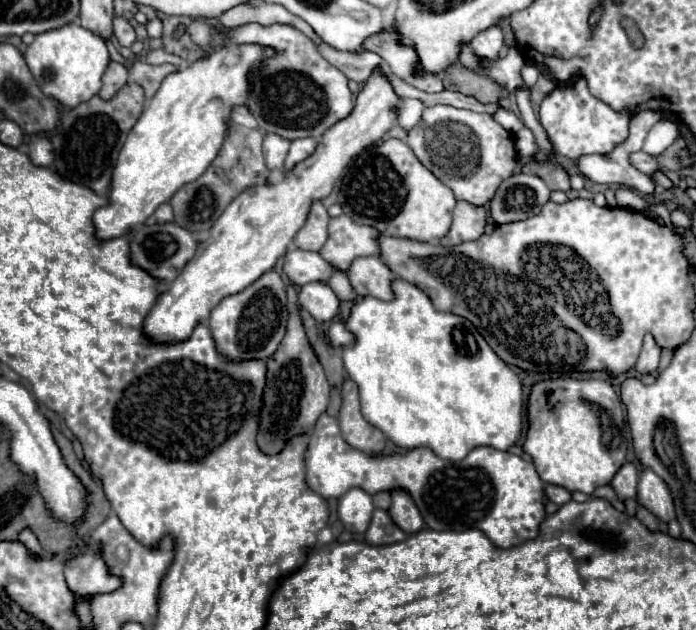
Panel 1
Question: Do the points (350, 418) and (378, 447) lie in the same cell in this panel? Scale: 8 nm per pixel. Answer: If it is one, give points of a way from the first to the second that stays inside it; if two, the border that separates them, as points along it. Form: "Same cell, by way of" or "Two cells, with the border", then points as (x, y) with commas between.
Same cell, by way of (363, 438)

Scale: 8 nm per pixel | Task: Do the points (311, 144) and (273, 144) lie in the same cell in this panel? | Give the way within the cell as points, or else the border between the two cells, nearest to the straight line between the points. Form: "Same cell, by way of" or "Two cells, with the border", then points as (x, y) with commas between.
Two cells, with the border (283, 171), (284, 163), (287, 157), (287, 152), (289, 151), (291, 142)

